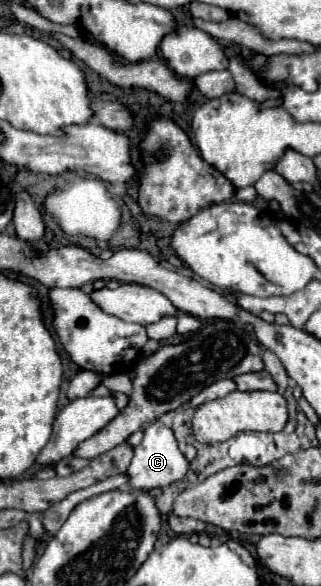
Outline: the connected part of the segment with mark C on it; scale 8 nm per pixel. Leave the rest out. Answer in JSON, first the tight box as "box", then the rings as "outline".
{"box":[127,419,189,491],"outline":[[[157,419],[153,423],[149,423],[149,427],[145,429],[145,437],[143,437],[141,445],[135,447],[135,455],[131,459],[131,465],[127,467],[127,477],[129,477],[129,485],[133,489],[149,491],[155,487],[167,487],[167,485],[183,479],[187,469],[189,469],[189,463],[183,457],[183,453],[179,451],[173,431]]]}

